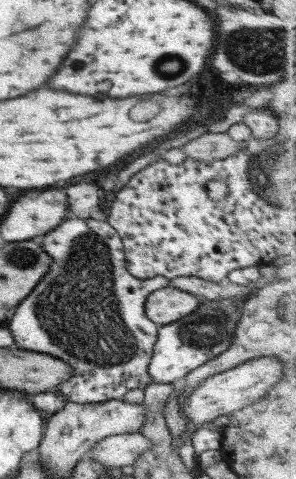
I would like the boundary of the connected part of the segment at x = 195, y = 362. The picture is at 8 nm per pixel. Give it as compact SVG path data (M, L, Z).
M230 297L232 303L220 300L207 300L201 303L191 315L187 315L173 323L158 326L158 336L153 350L153 357L147 371L153 383L177 384L177 379L184 378L187 373L197 369L205 362L223 353L233 341L239 323L244 300Z

